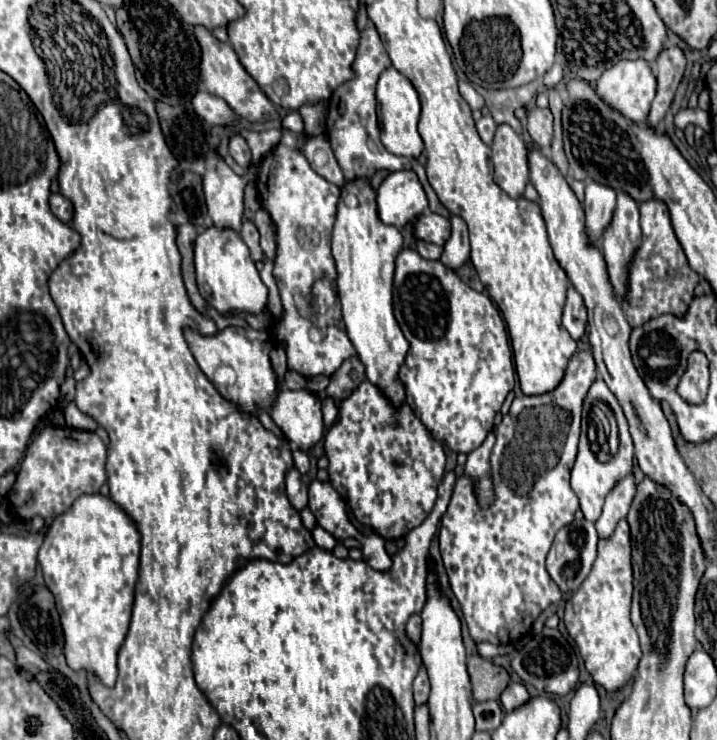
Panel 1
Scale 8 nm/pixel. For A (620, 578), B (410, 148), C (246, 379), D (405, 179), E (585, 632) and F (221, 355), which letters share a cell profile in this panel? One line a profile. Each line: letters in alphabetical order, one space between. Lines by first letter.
A E
B
C F
D

